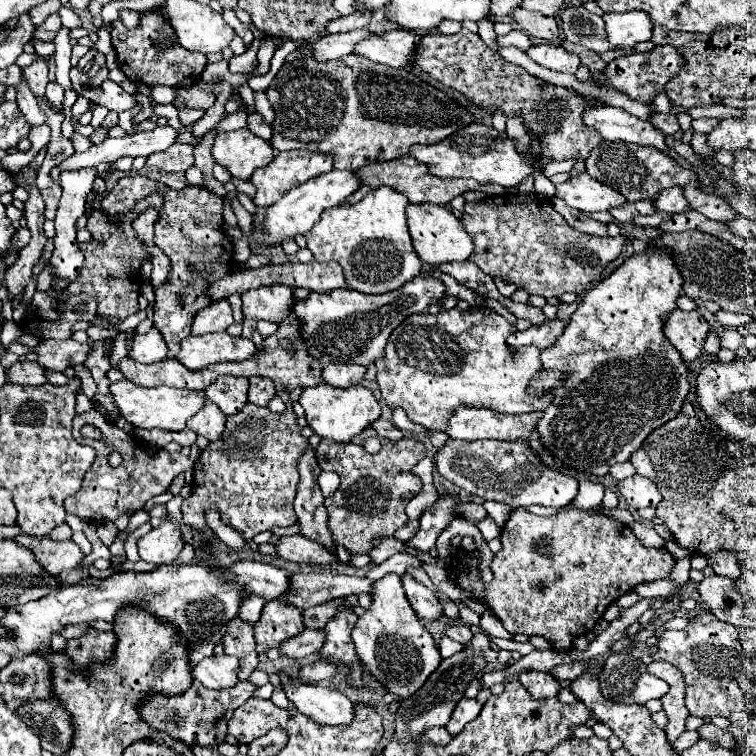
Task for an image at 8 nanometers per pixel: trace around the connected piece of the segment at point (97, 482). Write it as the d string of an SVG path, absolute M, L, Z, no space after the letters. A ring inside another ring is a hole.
M90 410L90 412L84 412L84 414L78 414L74 416L74 428L72 428L72 434L78 442L84 440L84 436L80 434L80 428L84 424L92 424L96 428L102 430L104 434L104 440L106 444L98 442L98 440L90 440L90 446L96 448L98 456L92 464L92 468L86 472L84 480L82 480L82 486L78 492L74 492L72 496L68 496L68 500L64 500L64 508L66 512L72 512L80 518L86 518L86 520L94 520L94 522L102 522L102 520L116 520L120 514L124 512L136 512L144 506L146 500L150 500L152 496L156 494L162 494L168 490L170 482L186 472L188 468L194 468L194 462L188 458L188 456L182 456L180 452L168 452L168 450L158 450L156 454L150 454L144 444L140 440L136 440L132 434L120 430L118 426L110 424L98 410ZM112 450L118 450L124 458L124 464L118 466L118 468L110 468L108 466L108 460L106 456L112 452Z

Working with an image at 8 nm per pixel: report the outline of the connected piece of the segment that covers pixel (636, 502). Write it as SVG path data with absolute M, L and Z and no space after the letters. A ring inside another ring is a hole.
M634 474L622 482L618 482L618 492L624 496L624 500L628 502L630 508L646 508L646 506L658 506L662 496L660 490L656 488L656 484L652 484L652 480Z

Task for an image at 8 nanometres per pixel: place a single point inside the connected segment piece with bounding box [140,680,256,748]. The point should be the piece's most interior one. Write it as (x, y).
(191, 717)

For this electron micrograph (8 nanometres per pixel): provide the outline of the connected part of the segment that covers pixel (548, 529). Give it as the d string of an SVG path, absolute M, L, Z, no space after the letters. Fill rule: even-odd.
M576 506L558 508L556 516L540 518L534 514L516 514L512 510L510 520L502 528L502 550L494 554L490 564L494 580L484 584L478 580L478 568L464 570L466 554L450 562L450 568L456 568L456 582L472 592L472 598L484 602L504 624L504 628L512 634L542 636L550 642L550 646L558 652L568 652L572 648L572 640L576 636L592 632L594 624L604 616L606 608L616 602L622 594L632 590L640 582L652 582L664 578L676 560L664 548L644 548L634 532L606 514L598 514L596 510L582 510ZM534 584L544 584L544 592L536 592Z

